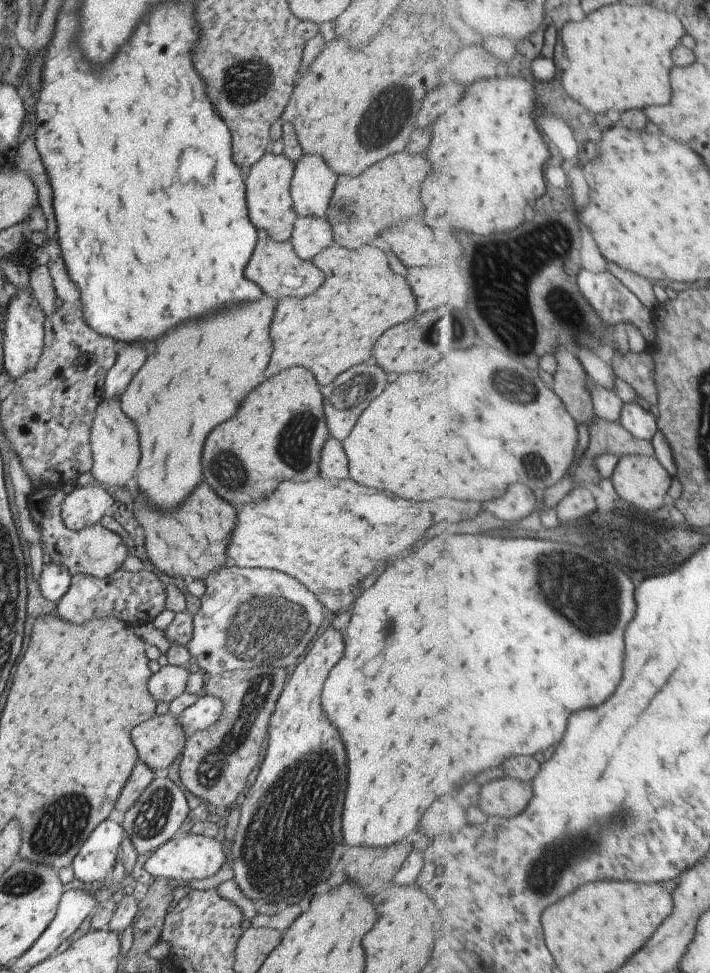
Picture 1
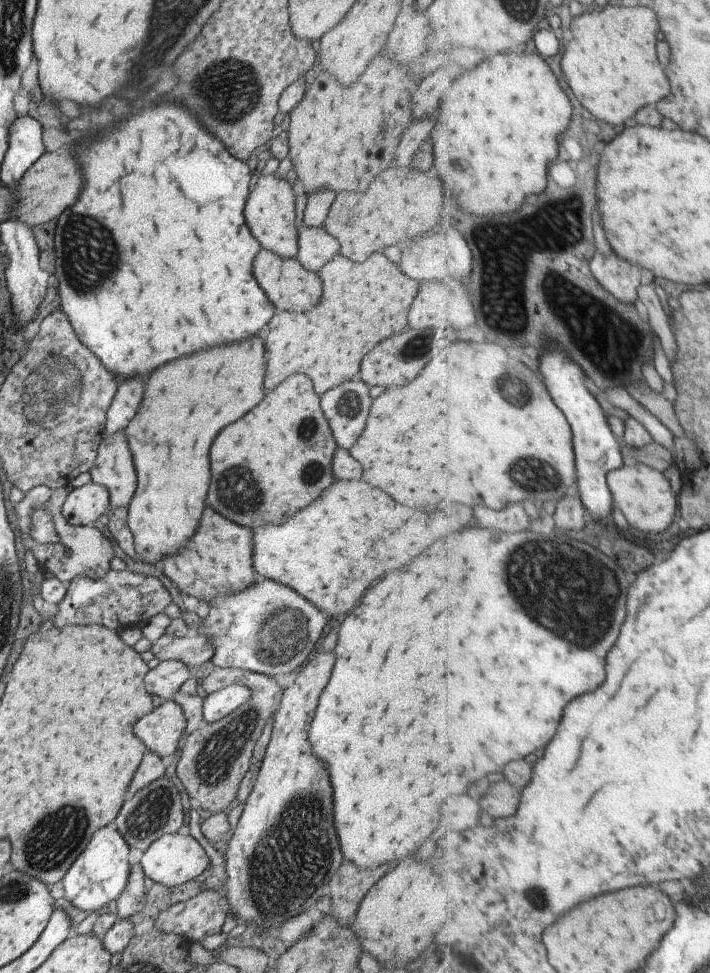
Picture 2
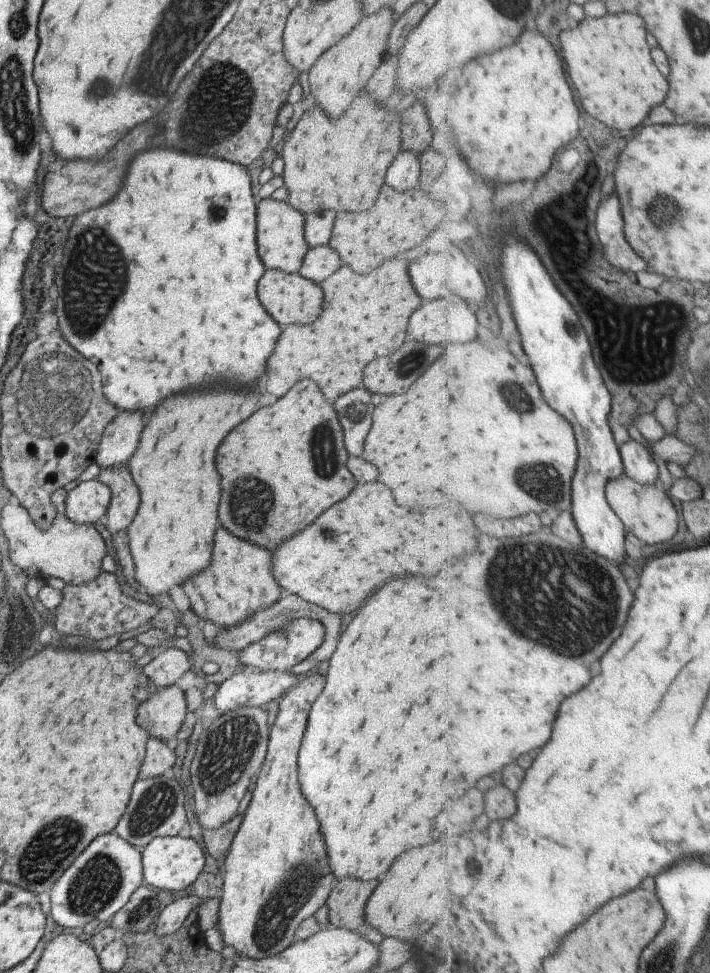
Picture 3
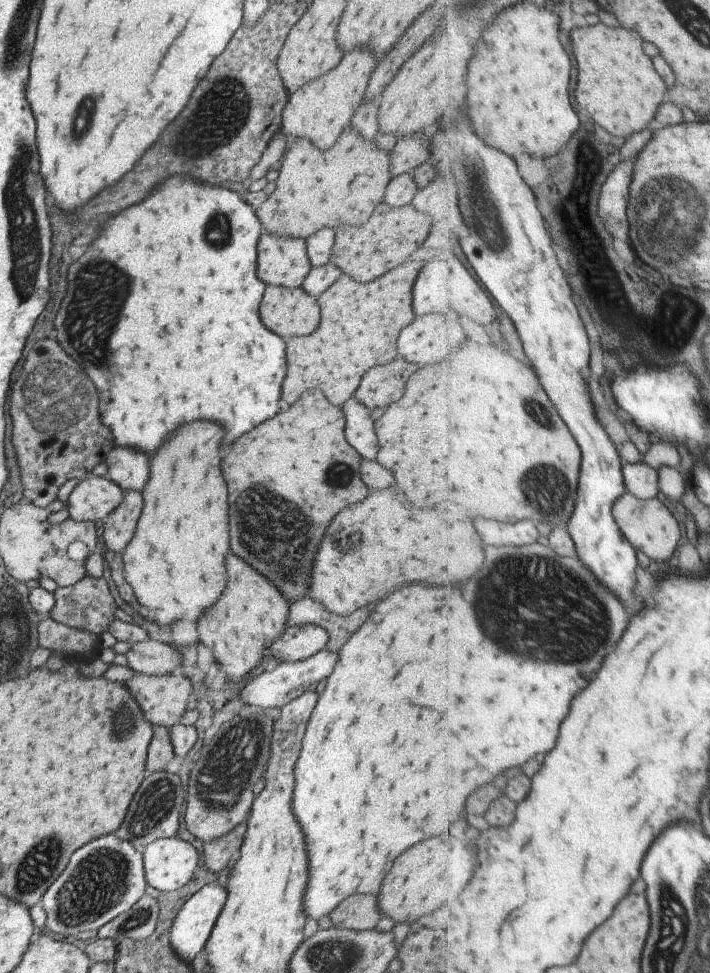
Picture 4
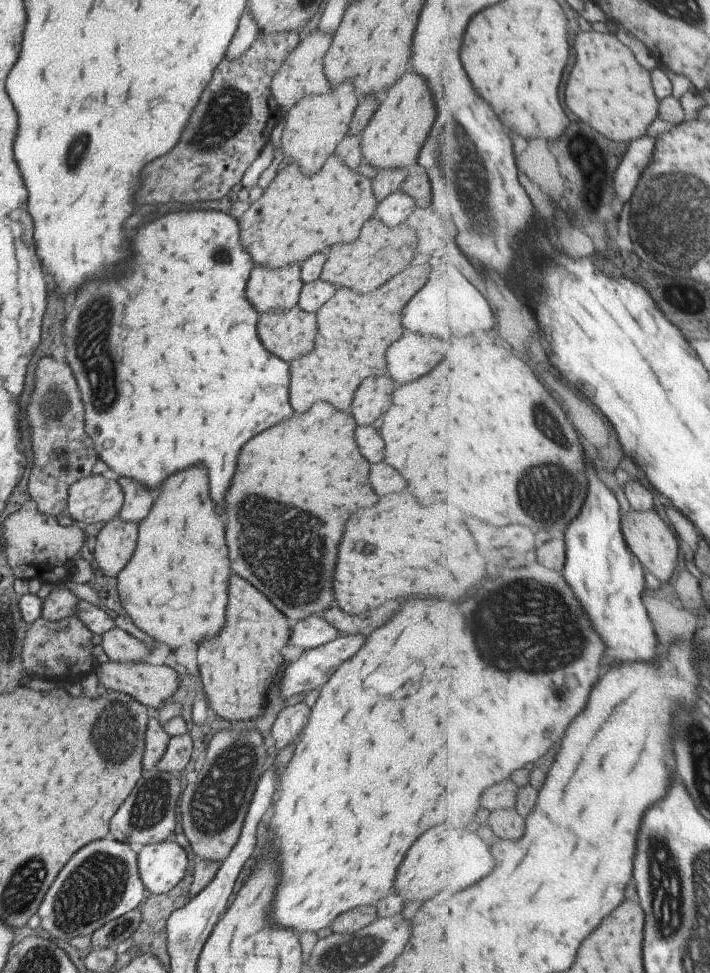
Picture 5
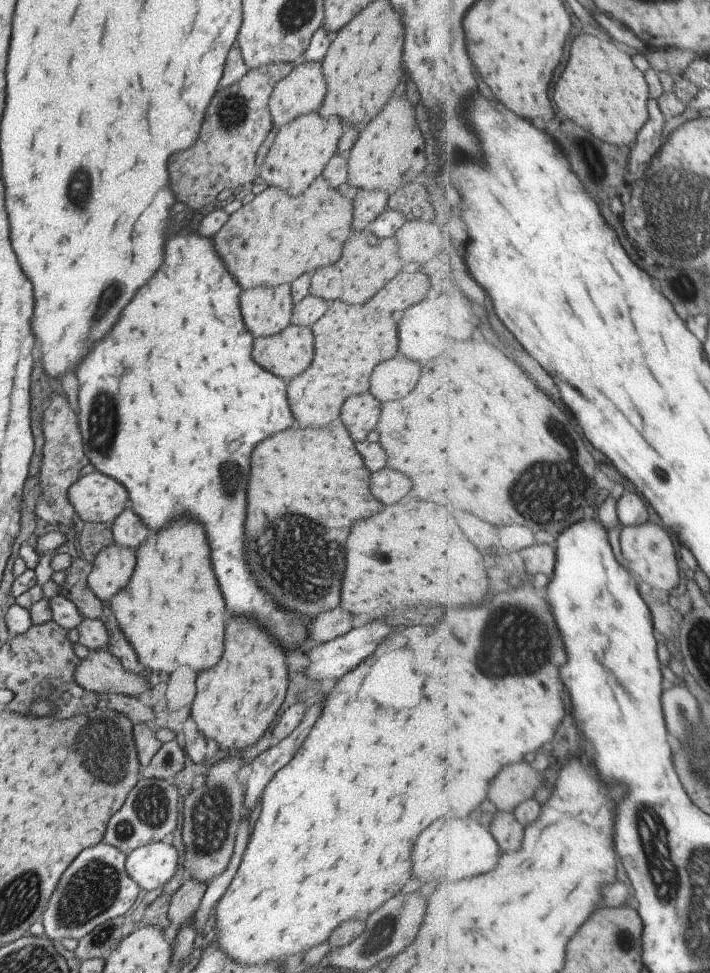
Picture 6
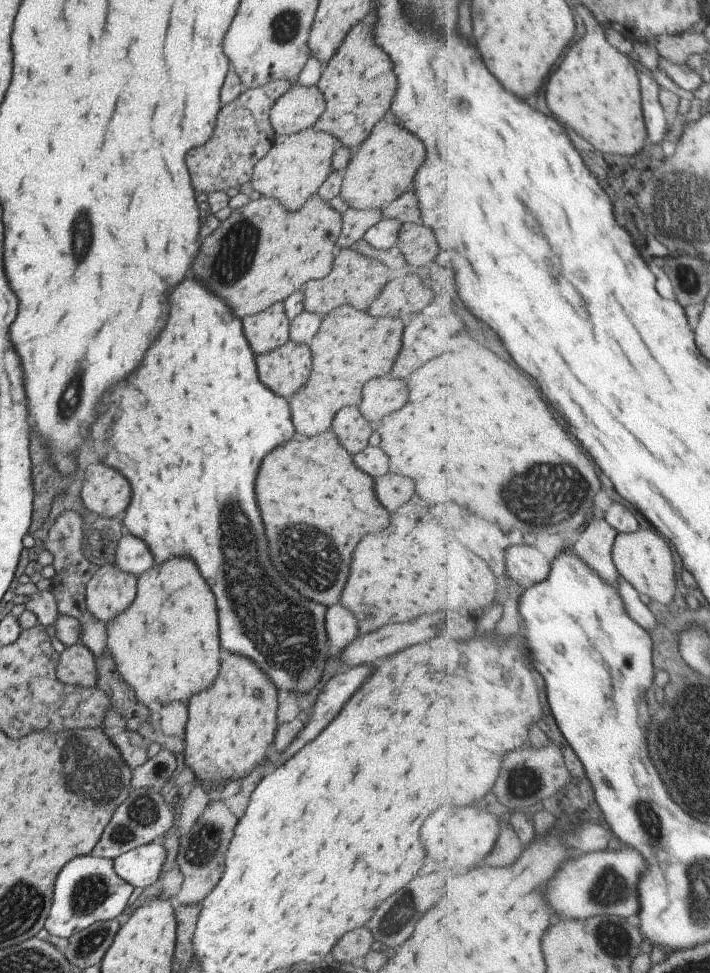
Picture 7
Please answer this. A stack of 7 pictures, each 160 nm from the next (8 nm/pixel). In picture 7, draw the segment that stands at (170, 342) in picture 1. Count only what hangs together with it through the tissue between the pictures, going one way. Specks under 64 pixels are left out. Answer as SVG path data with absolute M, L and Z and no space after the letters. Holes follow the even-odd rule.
M171 558L145 570L137 577L135 596L130 606L106 622L106 647L110 650L116 671L132 688L140 703L147 707L151 703L187 703L197 690L203 690L213 682L219 672L215 600L189 558Z

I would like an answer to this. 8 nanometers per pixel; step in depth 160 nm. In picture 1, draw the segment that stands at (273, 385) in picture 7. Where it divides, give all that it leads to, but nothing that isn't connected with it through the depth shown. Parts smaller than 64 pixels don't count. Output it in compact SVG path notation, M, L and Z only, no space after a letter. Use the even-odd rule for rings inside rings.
M256 229L256 235L257 244L253 256L245 266L247 280L257 284L273 300L281 296L305 296L319 288L323 282L323 272L319 272L319 268L315 268L311 262L299 260L290 241L275 242L265 231L259 229Z

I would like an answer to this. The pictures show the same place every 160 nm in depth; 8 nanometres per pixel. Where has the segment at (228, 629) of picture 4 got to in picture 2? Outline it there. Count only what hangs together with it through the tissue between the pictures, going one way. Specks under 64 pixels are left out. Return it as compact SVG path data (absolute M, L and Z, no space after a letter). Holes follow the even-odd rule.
M205 506L199 518L199 528L173 556L164 556L161 561L162 572L180 592L194 596L198 601L209 601L217 595L237 592L256 581L252 567L252 538L250 530L229 522L227 518Z

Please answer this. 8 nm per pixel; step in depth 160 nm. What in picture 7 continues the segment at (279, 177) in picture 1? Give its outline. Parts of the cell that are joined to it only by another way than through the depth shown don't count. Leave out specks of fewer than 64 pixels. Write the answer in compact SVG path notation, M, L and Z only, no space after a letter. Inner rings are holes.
M274 302L271 308L265 308L253 316L245 316L241 322L245 340L255 354L273 350L287 340L287 318L281 302Z

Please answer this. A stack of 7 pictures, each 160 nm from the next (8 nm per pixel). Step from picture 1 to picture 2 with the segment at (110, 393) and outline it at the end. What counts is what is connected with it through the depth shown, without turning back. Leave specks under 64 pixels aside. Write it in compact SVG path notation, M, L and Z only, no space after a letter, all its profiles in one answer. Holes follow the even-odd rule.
M135 376L133 380L121 380L121 382L117 379L118 385L106 410L105 433L110 435L117 430L123 430L125 424L131 420L141 398L143 380L145 380L143 376Z

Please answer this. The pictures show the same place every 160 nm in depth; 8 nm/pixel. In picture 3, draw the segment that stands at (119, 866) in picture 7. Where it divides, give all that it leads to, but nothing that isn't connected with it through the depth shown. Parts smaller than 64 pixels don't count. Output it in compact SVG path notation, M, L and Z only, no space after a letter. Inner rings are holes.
M175 836L155 837L140 850L142 882L156 890L183 890L199 876L203 868L203 852L192 838Z

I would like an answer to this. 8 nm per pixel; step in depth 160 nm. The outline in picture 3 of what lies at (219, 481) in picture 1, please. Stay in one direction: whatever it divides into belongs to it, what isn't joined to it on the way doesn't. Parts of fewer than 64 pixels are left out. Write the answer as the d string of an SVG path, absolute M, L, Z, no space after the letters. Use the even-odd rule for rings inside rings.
M301 380L293 384L283 398L255 410L253 416L243 420L243 424L237 424L219 444L215 454L215 468L221 476L221 500L217 506L221 526L231 534L245 538L270 552L279 538L291 536L297 530L305 528L317 514L349 494L349 490L353 488L353 478L345 468L345 458L347 452L341 444L341 432L331 404L321 398L319 388L313 380ZM317 440L329 440L329 474L319 474L319 462L315 454L321 452L317 452Z

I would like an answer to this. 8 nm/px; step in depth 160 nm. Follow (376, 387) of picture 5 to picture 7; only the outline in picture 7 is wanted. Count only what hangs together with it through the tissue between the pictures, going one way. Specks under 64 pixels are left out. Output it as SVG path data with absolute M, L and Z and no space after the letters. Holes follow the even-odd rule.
M341 408L333 418L333 432L349 454L361 452L367 446L373 429L374 425L357 408Z

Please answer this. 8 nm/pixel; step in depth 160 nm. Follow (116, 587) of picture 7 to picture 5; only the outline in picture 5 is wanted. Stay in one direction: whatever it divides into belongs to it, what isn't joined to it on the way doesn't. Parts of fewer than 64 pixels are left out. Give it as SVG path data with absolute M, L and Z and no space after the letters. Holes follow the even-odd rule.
M117 515L109 519L96 534L93 562L105 576L117 576L129 562L137 540L137 524L121 520Z

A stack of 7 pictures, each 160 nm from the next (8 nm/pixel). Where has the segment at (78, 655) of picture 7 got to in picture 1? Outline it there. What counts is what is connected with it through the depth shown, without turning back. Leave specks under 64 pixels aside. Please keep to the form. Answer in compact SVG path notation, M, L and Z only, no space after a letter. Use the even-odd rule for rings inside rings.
M169 713L154 715L131 732L131 744L135 744L139 762L158 775L163 775L167 766L179 756L184 742L185 734L180 724Z

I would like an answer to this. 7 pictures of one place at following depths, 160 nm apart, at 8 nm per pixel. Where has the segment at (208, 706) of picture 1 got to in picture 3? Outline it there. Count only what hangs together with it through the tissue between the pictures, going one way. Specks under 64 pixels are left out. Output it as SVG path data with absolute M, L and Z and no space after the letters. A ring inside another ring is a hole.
M248 667L223 680L211 697L214 699L215 708L221 715L241 707L264 708L271 700L281 698L282 694L298 680L297 676L291 675L290 669L287 671L259 671Z

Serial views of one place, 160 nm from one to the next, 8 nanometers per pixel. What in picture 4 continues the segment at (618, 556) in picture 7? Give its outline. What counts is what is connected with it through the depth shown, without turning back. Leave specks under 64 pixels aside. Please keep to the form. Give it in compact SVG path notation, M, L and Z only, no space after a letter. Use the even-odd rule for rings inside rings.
M627 491L617 503L614 504L614 515L626 533L626 537L634 544L634 547L643 552L649 558L663 562L669 560L681 542L681 526L673 512L667 508L663 500L655 497L652 499L642 499L632 492Z

